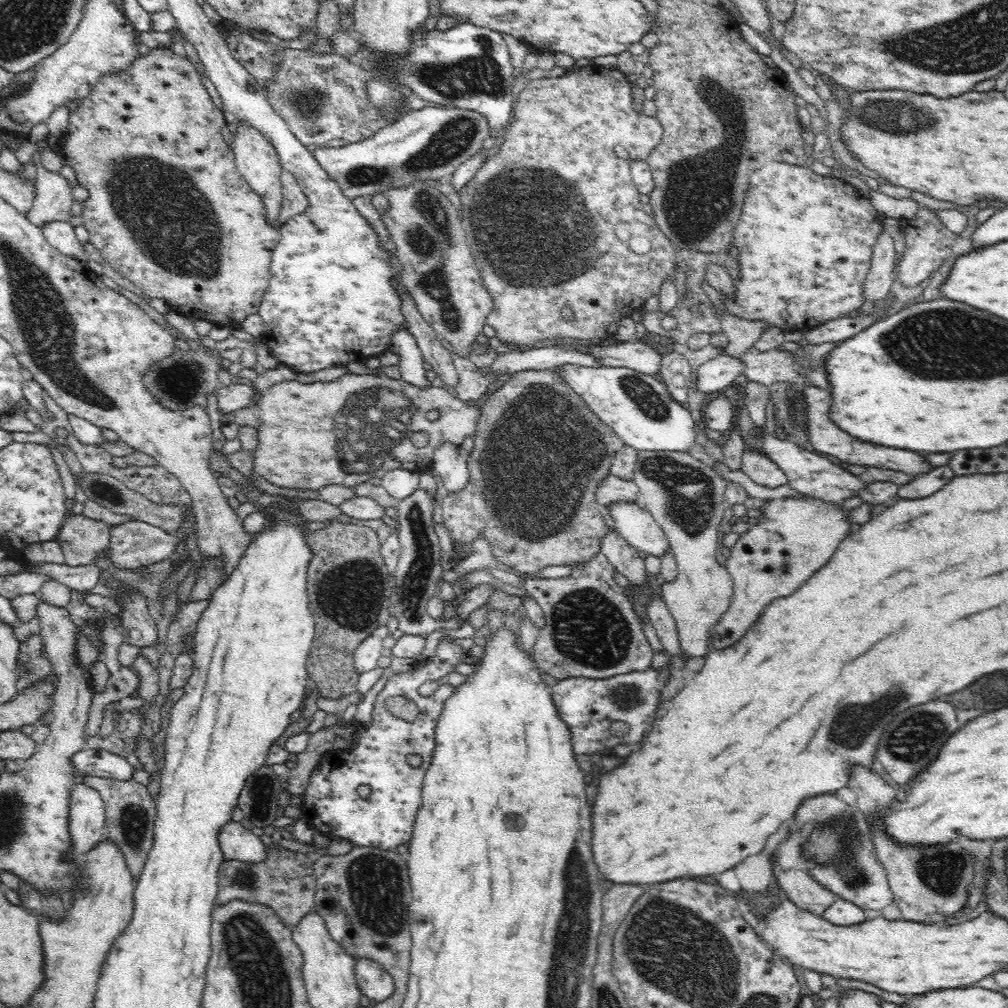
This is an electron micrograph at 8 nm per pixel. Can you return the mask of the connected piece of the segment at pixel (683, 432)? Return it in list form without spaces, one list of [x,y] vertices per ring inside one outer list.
[[[565,364],[560,376],[578,393],[593,414],[618,436],[624,445],[642,452],[684,452],[695,444],[695,421],[690,411],[672,397],[658,378],[628,367],[597,367]]]

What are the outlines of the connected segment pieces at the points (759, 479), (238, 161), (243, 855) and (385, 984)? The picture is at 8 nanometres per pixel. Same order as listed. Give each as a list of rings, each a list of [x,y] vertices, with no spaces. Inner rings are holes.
[[[752,450],[742,456],[741,470],[754,483],[768,488],[777,488],[788,484],[784,471],[774,461]]]
[[[246,123],[233,128],[232,143],[229,146],[233,150],[236,170],[241,174],[241,178],[250,184],[250,188],[262,198],[267,221],[274,222],[280,216],[283,192],[279,177],[279,158],[276,157],[271,142],[268,142],[263,134],[253,129],[252,125]]]
[[[227,822],[219,832],[218,842],[224,859],[245,863],[264,863],[267,860],[267,846],[245,822]]]
[[[368,959],[355,962],[355,979],[362,994],[373,1002],[385,1001],[395,991],[391,974]]]

